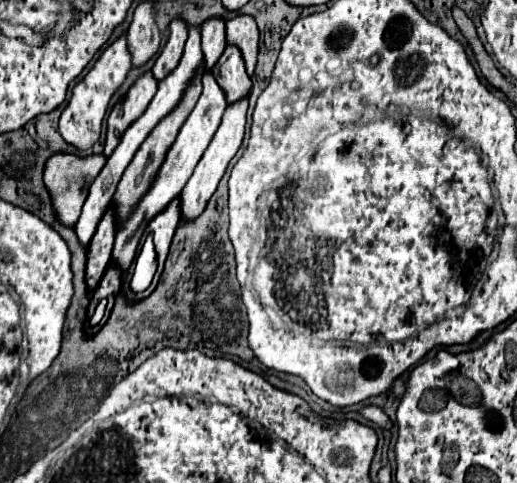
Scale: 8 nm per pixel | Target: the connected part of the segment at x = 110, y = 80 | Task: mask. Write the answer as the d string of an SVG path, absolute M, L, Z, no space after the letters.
M124 35L100 55L100 59L88 71L88 75L74 87L72 99L60 117L60 135L64 137L66 143L74 145L76 149L90 149L98 141L108 103L112 95L120 89L120 85L124 83L128 69L130 69L130 53L128 53L126 35Z

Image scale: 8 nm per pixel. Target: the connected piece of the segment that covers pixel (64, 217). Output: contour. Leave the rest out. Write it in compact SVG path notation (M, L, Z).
M58 153L58 155L52 155L48 159L48 163L44 167L44 185L50 193L50 201L52 201L52 207L56 211L56 219L64 227L76 225L80 211L82 211L82 205L84 205L86 195L88 195L88 187L96 179L96 175L104 167L104 163L106 163L104 155L90 155L90 157L82 159L82 157L76 157L76 155Z

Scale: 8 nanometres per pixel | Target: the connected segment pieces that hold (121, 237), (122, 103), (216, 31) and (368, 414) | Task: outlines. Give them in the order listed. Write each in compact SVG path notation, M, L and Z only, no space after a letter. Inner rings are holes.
M204 73L202 75L202 95L196 103L196 107L192 109L192 113L188 115L186 123L182 125L174 145L170 147L168 155L166 155L166 161L162 163L150 191L142 197L142 201L138 203L138 207L134 209L134 213L130 215L130 219L126 221L124 229L118 231L116 239L114 239L114 249L112 249L112 261L110 263L118 263L118 267L122 267L122 271L126 273L134 261L134 255L136 255L136 249L138 249L138 243L142 239L142 233L144 229L148 227L150 219L154 219L154 215L158 215L160 211L164 211L168 207L170 201L174 201L180 193L182 193L182 187L188 183L190 175L194 173L194 167L198 165L200 157L204 155L206 147L210 145L220 121L222 121L222 113L226 109L226 99L224 99L224 93L222 89L218 87L218 83L214 83L214 77L212 73Z
M144 73L134 87L130 87L130 91L126 93L126 97L122 97L110 117L108 117L108 135L106 135L106 147L104 147L104 155L108 157L114 147L118 145L118 139L114 137L114 131L120 131L120 135L126 131L126 127L130 127L130 123L134 123L134 119L138 119L138 115L142 115L142 111L146 111L150 99L154 97L158 83L152 77L152 73Z
M210 19L202 25L202 53L204 53L204 69L210 71L214 63L220 59L224 47L226 47L226 35L224 35L224 21L222 19Z
M366 407L366 409L362 411L362 415L364 415L368 421L372 421L372 423L380 425L380 427L382 427L382 429L386 429L386 431L390 431L390 429L392 429L392 423L390 423L388 415L386 415L382 409L378 409L378 407Z

